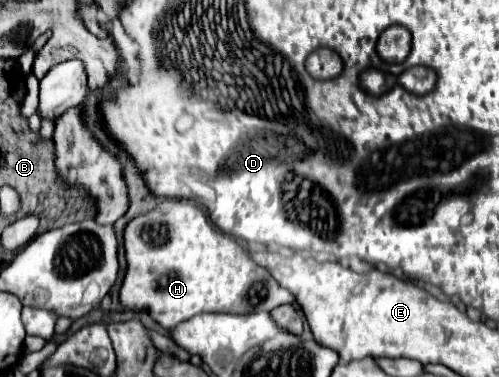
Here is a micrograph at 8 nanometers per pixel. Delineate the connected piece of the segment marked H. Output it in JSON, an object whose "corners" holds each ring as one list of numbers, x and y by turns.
{"corners":[[164,199,148,213,128,221,124,249,128,267,120,303,130,311,146,309,164,329,198,313,258,313,294,303,292,293,280,289,234,237,222,233,200,207,186,199]]}

